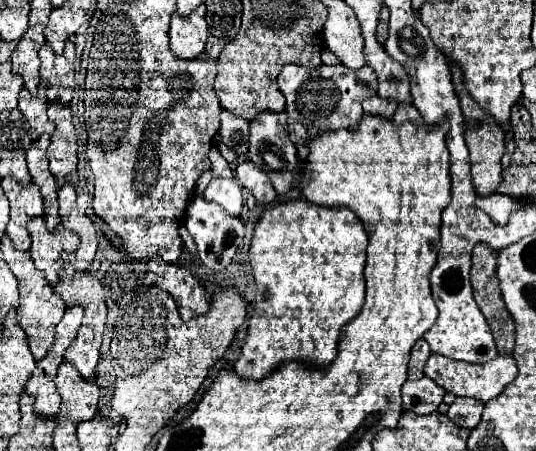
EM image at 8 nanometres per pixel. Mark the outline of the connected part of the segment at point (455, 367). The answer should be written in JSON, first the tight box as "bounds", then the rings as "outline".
{"bounds":[424,355,518,403],"outline":[[[430,355],[424,371],[442,389],[446,389],[458,397],[478,399],[482,403],[498,397],[504,391],[504,387],[508,383],[512,383],[518,375],[516,361],[510,355],[498,355],[492,363],[464,363],[464,361],[454,361],[454,359],[442,357],[442,355]]]}

